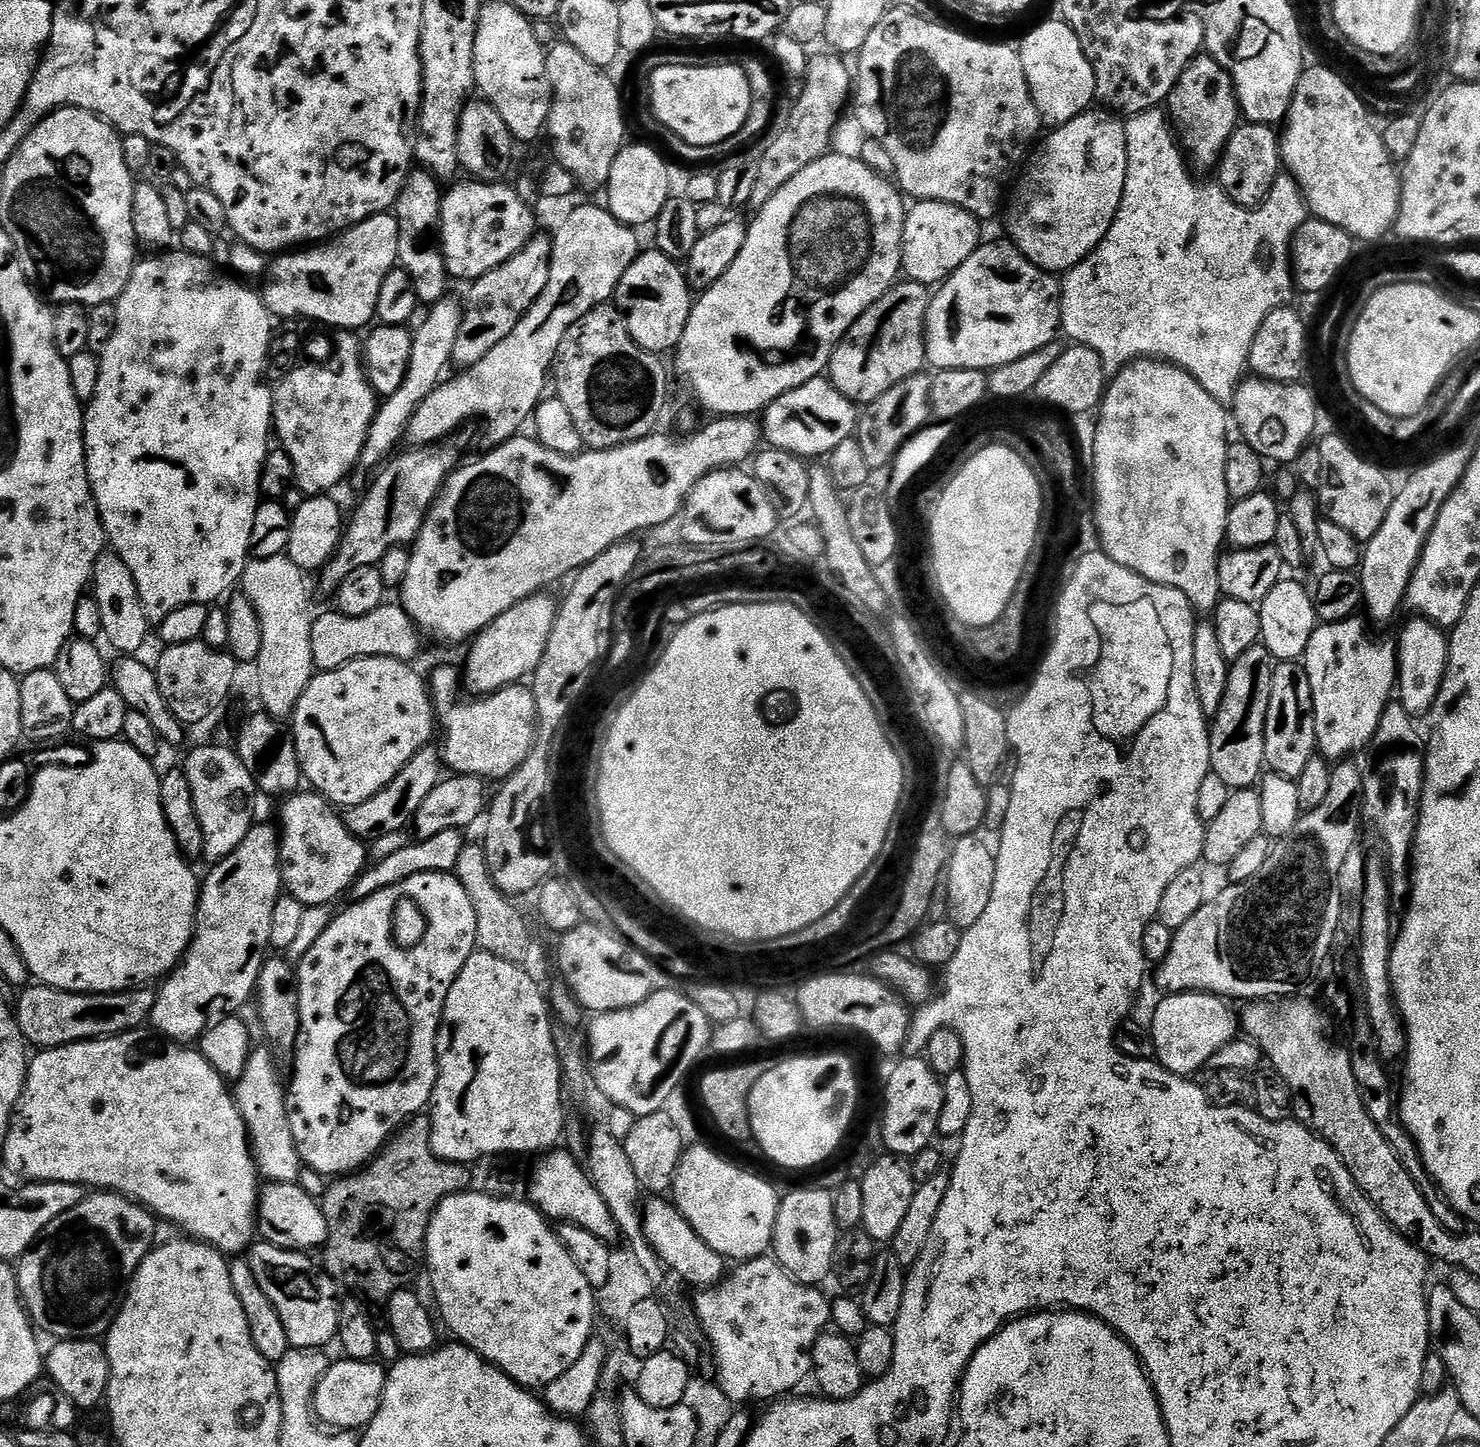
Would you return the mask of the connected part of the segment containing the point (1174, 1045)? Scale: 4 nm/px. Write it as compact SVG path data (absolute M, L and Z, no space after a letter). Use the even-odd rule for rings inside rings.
M1179 992L1173 996L1165 995L1164 1000L1152 1012L1152 1024L1150 1031L1153 1044L1156 1047L1155 1059L1167 1072L1173 1072L1175 1076L1185 1078L1195 1077L1199 1068L1208 1068L1212 1063L1214 1054L1222 1050L1238 1036L1238 1012L1233 1005L1223 996L1214 996L1211 992Z

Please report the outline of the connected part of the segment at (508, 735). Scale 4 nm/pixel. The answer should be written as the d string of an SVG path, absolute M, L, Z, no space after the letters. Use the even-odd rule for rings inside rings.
M440 668L433 674L432 680L430 676L430 695L434 711L442 732L444 728L443 763L447 767L449 764L453 773L462 776L478 776L485 782L507 780L526 761L536 740L535 696L531 687L523 683L511 684L509 688L491 692L486 697L469 699L469 704L456 704L460 700L460 692L462 693L462 676L457 669L455 672L452 668Z

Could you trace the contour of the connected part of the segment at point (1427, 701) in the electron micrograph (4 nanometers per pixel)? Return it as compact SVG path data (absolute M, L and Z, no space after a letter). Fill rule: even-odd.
M1412 618L1400 634L1396 644L1398 702L1413 718L1427 717L1438 698L1438 690L1442 690L1448 665L1449 639L1445 629L1423 618Z

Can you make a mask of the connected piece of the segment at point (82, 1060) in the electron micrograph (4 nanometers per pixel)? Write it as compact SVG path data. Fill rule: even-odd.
M148 1030L127 1032L121 1036L105 1036L103 1040L79 1040L61 1048L45 1048L31 1057L28 1076L24 1079L24 1089L12 1113L12 1124L8 1136L2 1141L4 1148L3 1167L9 1173L24 1176L28 1182L62 1182L63 1184L83 1184L88 1190L117 1192L128 1200L134 1200L147 1208L153 1216L169 1220L185 1237L202 1244L209 1244L217 1252L240 1254L253 1243L257 1235L256 1204L260 1201L262 1177L256 1167L252 1145L248 1138L248 1128L244 1125L233 1093L224 1077L219 1076L210 1066L204 1053L192 1046L161 1038Z

